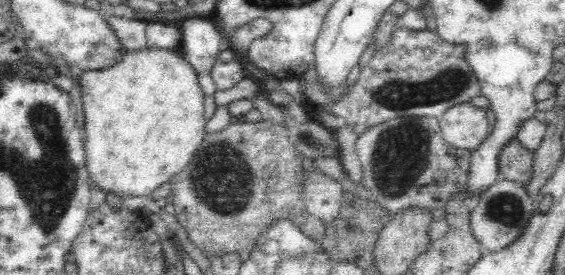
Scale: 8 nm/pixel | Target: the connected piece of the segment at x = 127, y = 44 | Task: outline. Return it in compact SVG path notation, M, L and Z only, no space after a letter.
M105 16L115 29L115 33L121 41L122 48L126 52L135 52L135 50L147 50L150 48L148 43L148 35L145 30L146 21L142 19L127 19L115 16Z

